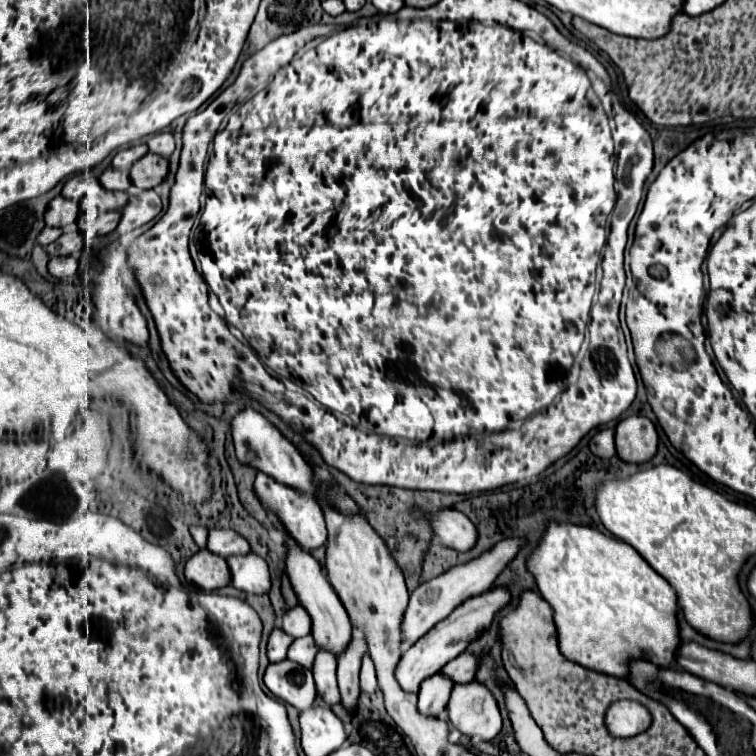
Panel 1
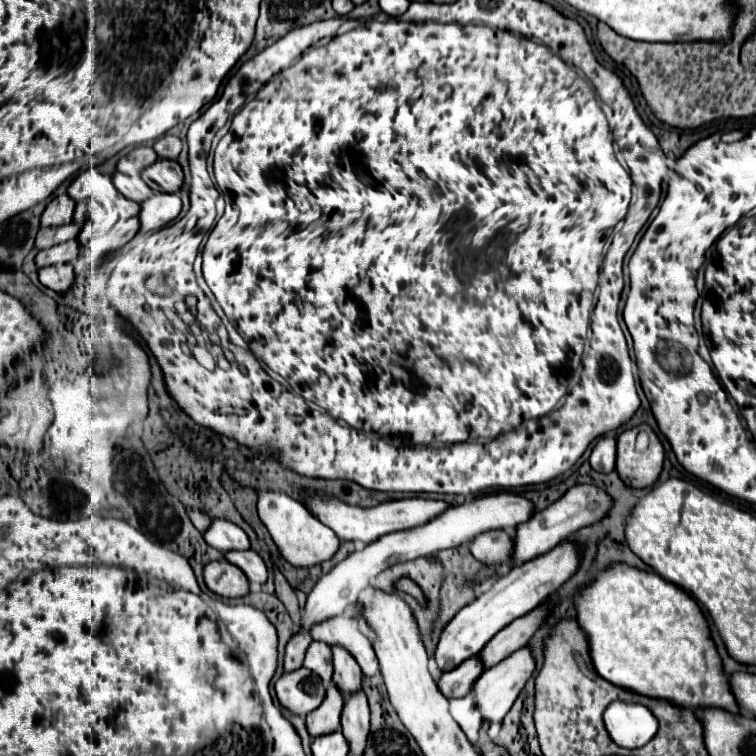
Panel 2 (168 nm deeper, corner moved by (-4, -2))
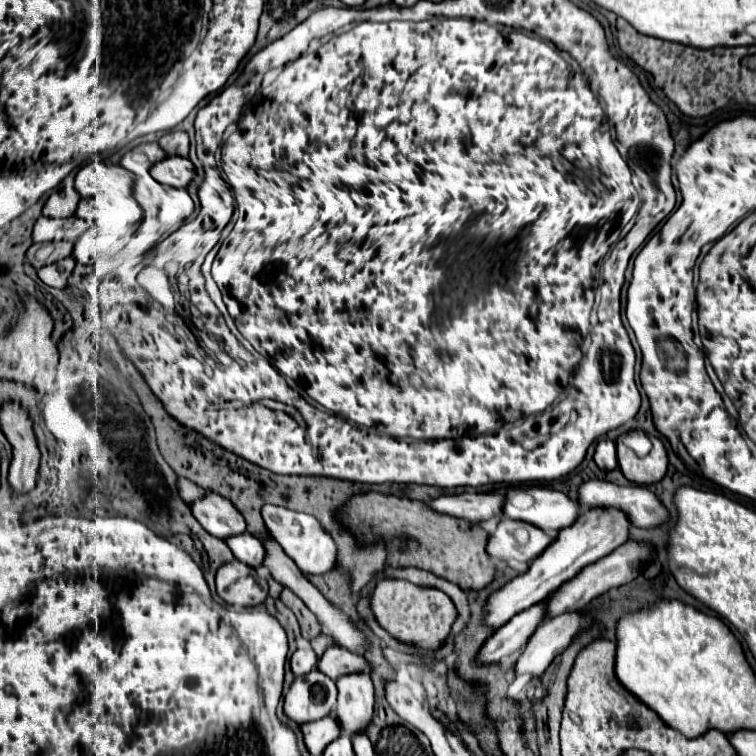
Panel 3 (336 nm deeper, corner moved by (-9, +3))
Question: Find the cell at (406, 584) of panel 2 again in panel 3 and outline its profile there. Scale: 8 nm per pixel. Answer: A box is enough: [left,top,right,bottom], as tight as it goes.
[373,578,457,648]

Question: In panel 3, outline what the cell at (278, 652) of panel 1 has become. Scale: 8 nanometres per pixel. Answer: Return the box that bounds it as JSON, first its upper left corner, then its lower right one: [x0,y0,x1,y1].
[291,646,317,676]

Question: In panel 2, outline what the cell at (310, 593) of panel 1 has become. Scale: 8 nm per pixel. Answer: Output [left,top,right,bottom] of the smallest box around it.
[332,647,362,693]

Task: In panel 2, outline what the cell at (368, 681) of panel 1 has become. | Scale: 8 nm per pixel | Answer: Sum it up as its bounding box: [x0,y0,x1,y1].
[310,617,378,677]

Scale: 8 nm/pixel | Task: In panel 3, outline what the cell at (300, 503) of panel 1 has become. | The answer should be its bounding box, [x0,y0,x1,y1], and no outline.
[263,504,337,574]

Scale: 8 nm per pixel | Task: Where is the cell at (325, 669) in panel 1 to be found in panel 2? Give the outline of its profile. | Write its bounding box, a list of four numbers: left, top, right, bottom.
[306,685,344,739]

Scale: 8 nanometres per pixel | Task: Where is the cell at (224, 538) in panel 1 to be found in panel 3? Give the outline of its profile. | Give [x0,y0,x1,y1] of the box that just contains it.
[191,492,247,540]

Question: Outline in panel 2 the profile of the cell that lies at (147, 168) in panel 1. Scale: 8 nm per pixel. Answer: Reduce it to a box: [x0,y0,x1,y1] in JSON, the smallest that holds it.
[142,159,184,193]

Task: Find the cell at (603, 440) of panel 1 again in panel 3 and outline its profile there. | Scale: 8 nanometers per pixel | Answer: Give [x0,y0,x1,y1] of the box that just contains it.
[595,438,617,470]

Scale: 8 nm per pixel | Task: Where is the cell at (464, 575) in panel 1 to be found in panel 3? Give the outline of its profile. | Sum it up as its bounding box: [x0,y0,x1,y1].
[577,480,667,528]

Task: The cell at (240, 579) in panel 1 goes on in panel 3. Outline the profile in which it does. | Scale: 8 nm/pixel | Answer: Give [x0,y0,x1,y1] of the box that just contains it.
[225,534,265,568]

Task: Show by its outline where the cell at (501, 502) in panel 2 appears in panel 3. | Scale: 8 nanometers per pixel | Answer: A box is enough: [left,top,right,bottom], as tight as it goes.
[501,486,579,538]

